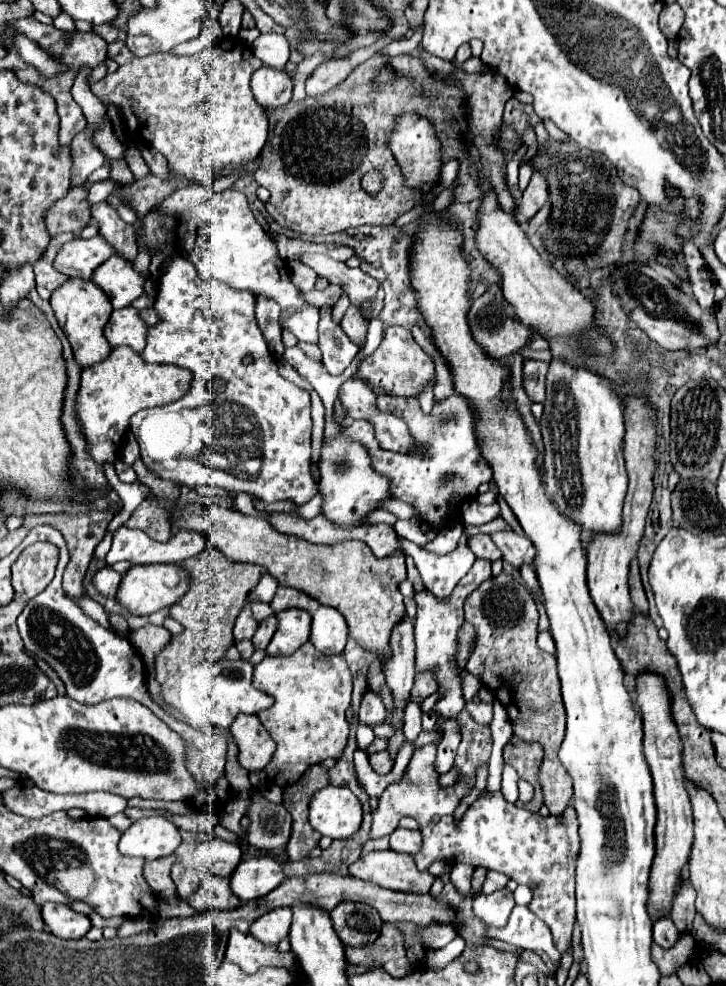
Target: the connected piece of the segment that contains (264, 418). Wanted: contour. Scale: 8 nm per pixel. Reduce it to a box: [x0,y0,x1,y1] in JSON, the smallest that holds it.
[130,256,317,506]

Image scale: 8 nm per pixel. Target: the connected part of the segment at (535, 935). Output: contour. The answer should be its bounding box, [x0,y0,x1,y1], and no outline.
[483,905,561,969]

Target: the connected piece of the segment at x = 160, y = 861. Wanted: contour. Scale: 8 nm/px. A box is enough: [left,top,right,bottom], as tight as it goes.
[145,856,177,898]

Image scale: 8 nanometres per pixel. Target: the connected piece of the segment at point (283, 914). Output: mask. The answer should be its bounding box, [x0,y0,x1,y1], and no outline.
[249,908,291,944]

